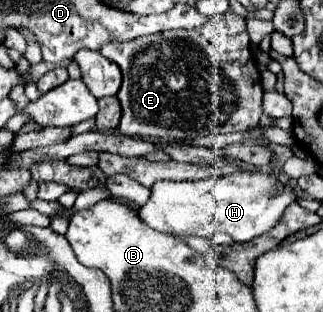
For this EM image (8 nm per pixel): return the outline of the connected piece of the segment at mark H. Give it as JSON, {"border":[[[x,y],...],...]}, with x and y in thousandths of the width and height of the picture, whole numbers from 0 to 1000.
{"border":[[[777,542],[628,580],[486,580],[486,593],[467,599],[461,644],[437,663],[430,696],[467,734],[523,753],[653,760],[659,747],[690,740],[715,753],[728,779],[765,779],[845,734],[913,638],[901,593],[808,554],[802,542]]]}

